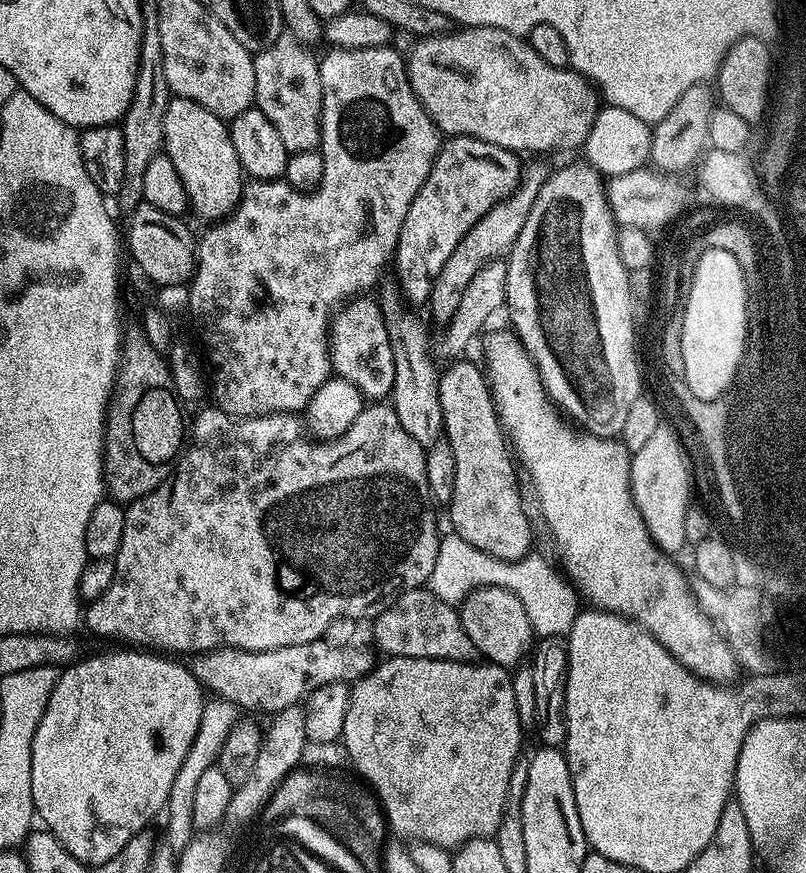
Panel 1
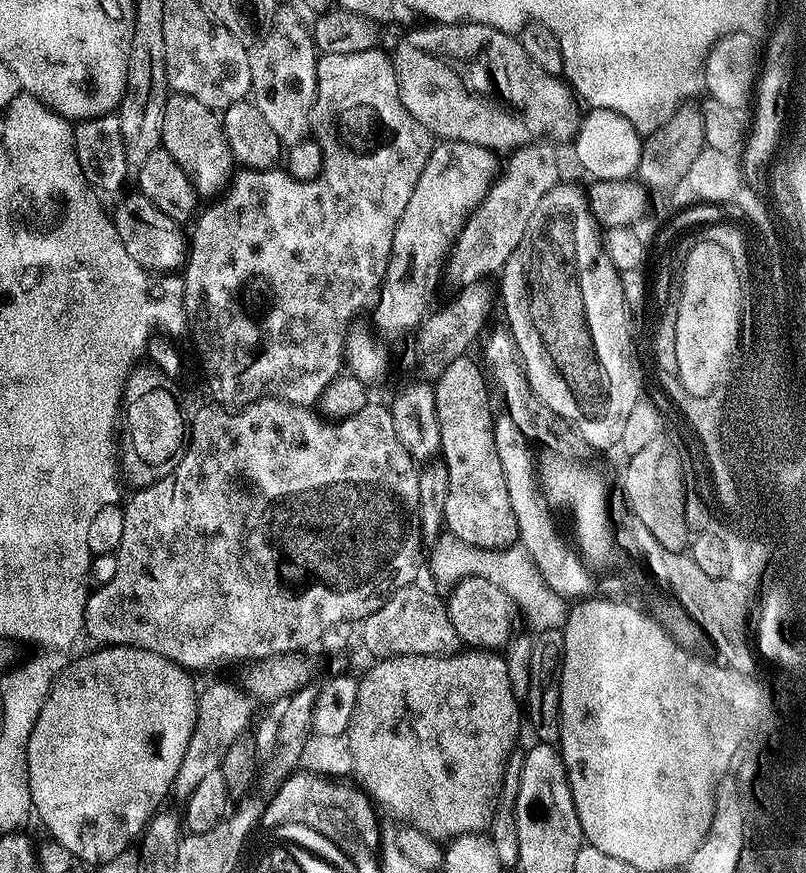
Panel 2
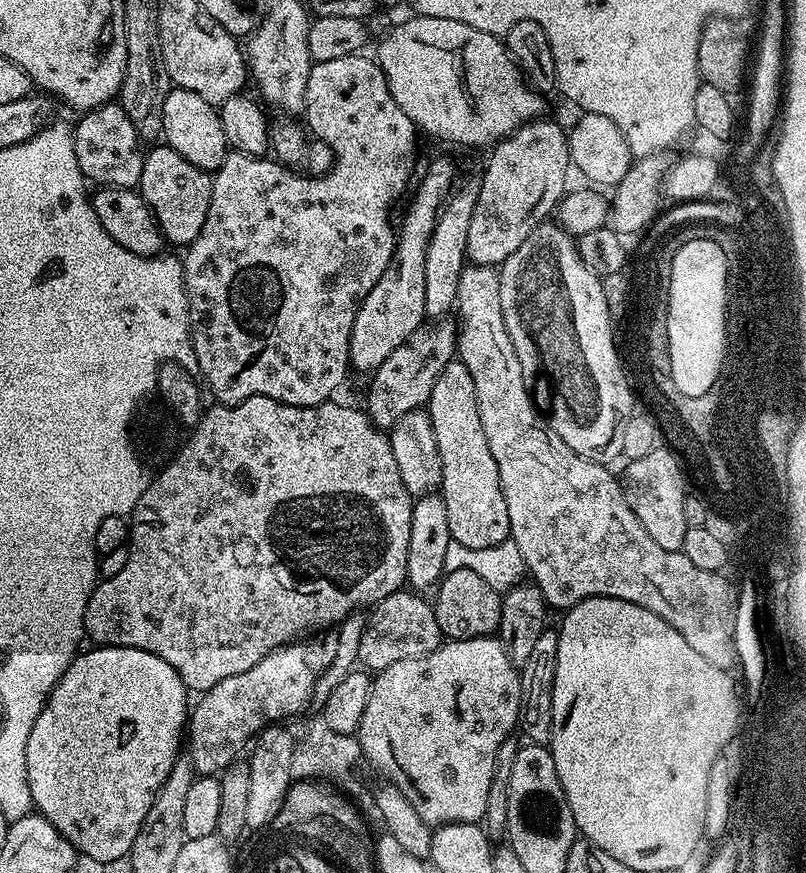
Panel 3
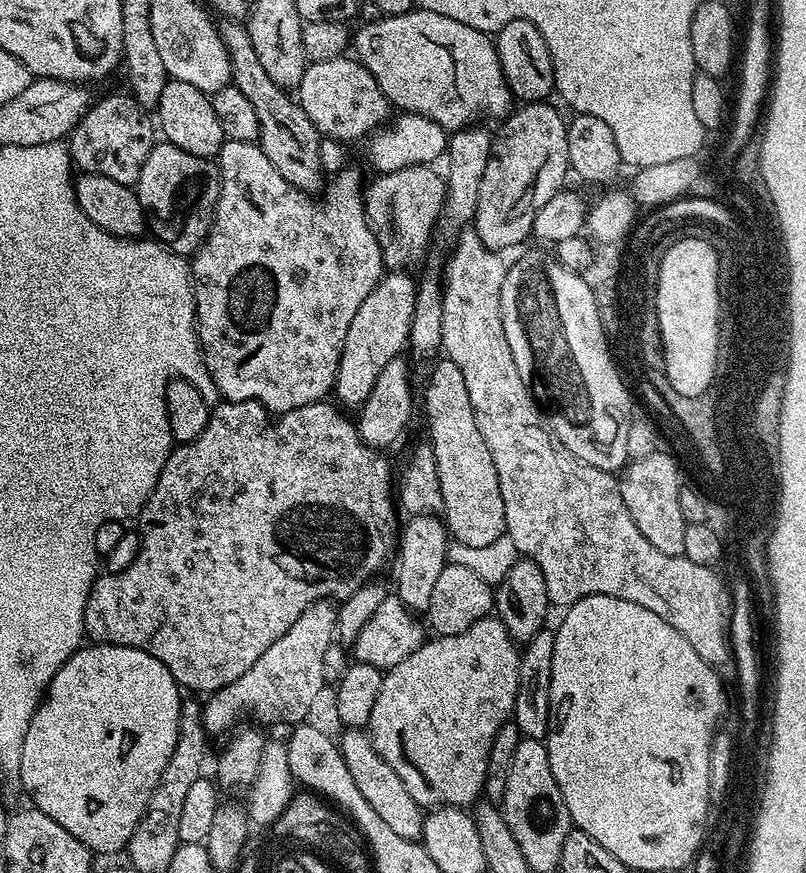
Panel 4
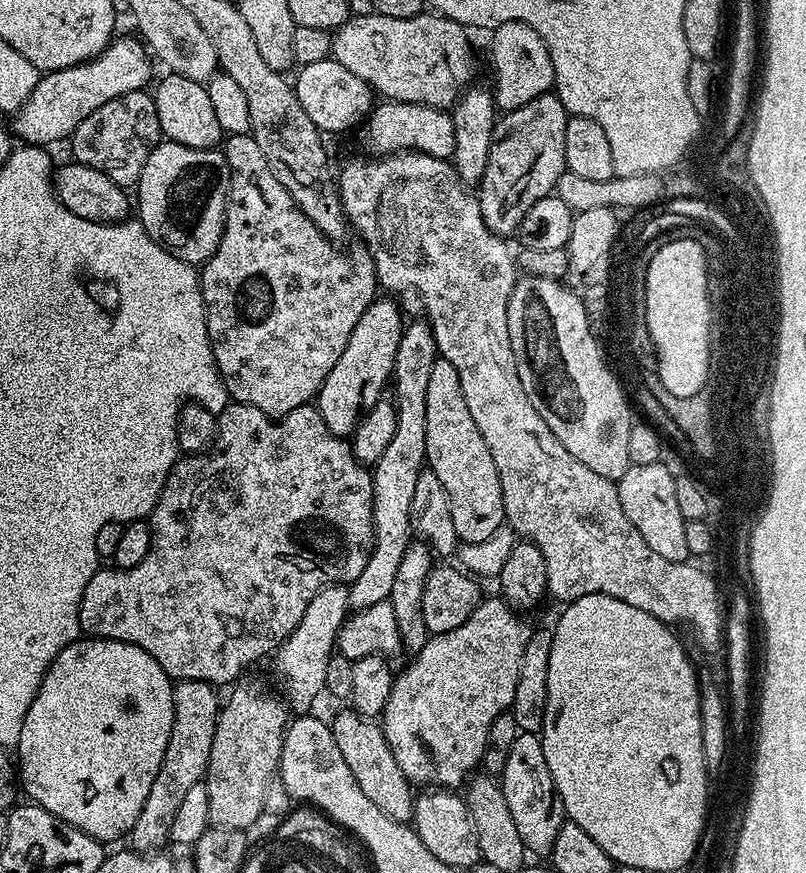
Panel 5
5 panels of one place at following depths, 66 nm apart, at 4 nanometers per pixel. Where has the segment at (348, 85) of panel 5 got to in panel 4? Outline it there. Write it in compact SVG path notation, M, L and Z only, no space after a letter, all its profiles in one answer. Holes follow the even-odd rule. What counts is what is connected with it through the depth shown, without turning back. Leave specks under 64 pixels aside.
M343 55L330 58L330 62L308 64L300 79L298 99L321 137L341 142L363 141L389 119L390 105L378 82L374 82L374 74L359 59L348 59Z

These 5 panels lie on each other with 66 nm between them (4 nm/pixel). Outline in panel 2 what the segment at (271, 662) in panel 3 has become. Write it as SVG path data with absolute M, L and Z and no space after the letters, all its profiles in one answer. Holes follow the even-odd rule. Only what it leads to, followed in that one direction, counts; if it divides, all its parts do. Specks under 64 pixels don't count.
M220 682L204 689L197 695L194 731L187 742L185 757L178 768L173 784L173 795L186 800L207 774L217 772L222 759L234 742L243 739L253 723L254 704L251 698L238 687Z

